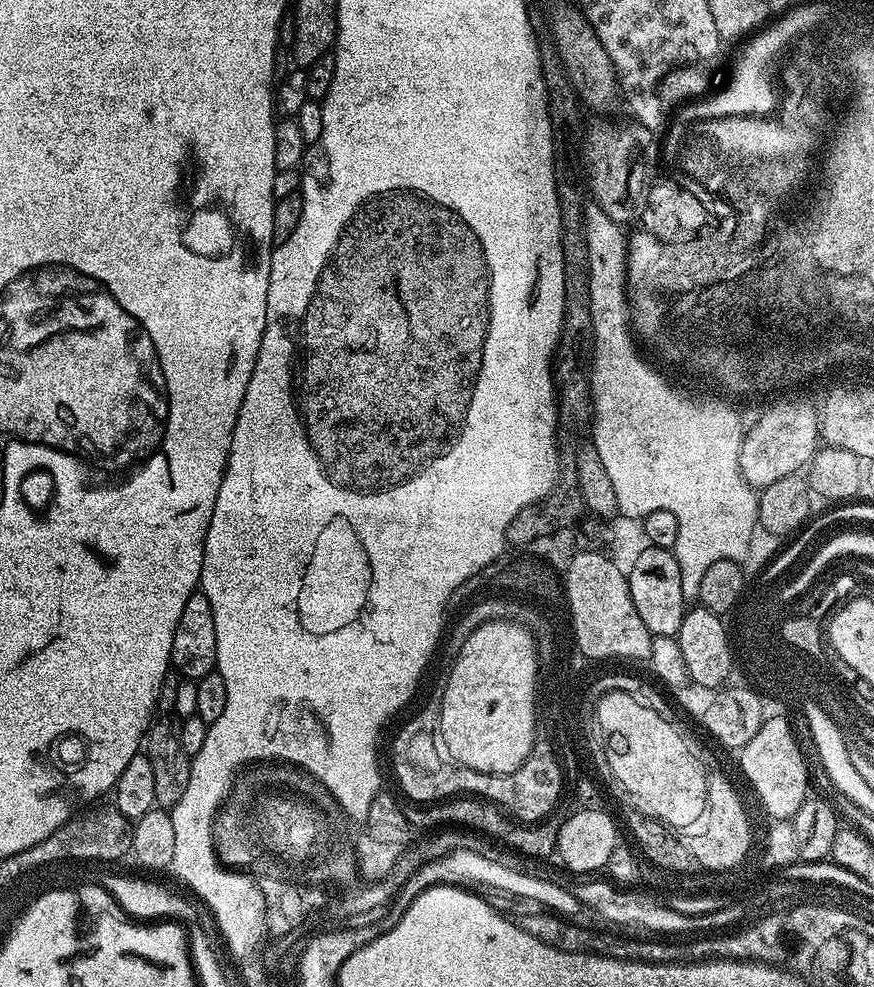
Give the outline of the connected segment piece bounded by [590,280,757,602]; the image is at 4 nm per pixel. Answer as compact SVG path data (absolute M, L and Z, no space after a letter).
M592 280L592 308L596 308L596 329L592 332L594 337L594 355L592 358L592 394L590 404L591 407L593 404L596 409L593 412L591 409L590 412L590 426L592 422L590 444L596 448L598 458L605 468L607 477L610 478L615 497L618 500L618 506L620 507L619 515L643 518L654 510L670 510L670 514L674 514L674 518L678 518L678 542L674 549L674 555L682 572L682 594L685 601L695 601L700 594L702 574L706 574L706 566L714 566L714 562L719 560L744 562L749 559L744 549L747 548L749 533L755 532L752 529L753 512L755 512L752 496L757 489L748 485L740 469L740 442L743 440L745 432L737 428L736 418L732 412L728 411L728 408L714 404L711 401L690 401L686 396L680 396L678 392L672 390L672 385L667 381L665 373L660 368L659 370L651 368L640 357L641 349L634 339L634 332L630 327L628 319L628 290L621 280Z

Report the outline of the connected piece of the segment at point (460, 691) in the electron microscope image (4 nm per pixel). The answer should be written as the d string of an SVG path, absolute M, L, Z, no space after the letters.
M490 621L474 630L466 644L458 648L458 654L460 657L448 672L444 696L441 695L438 700L441 704L440 740L443 751L462 767L472 767L475 772L506 774L518 770L518 766L522 766L524 759L532 752L533 656L528 638L516 628Z

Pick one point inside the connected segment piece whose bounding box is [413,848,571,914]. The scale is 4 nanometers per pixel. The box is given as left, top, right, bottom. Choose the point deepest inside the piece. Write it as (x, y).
(499, 883)

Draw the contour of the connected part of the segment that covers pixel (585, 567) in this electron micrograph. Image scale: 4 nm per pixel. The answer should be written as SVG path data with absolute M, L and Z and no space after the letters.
M584 550L575 560L569 573L568 590L576 617L576 632L586 652L594 656L613 652L644 656L648 652L648 636L644 631L646 622L642 622L642 618L638 618L638 610L634 610L627 575L619 573L603 551L594 556L590 550Z

